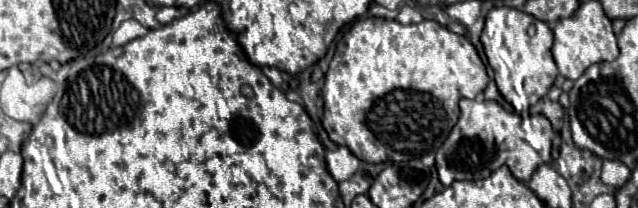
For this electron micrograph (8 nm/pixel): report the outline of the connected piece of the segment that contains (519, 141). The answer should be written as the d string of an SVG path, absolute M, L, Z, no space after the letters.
M480 95L476 99L460 99L460 119L436 151L436 171L442 185L452 185L454 181L476 181L486 179L492 171L506 165L512 175L528 183L532 173L551 160L552 140L555 136L551 123L546 117L534 115L522 118L515 112L508 112L496 101L488 101Z

